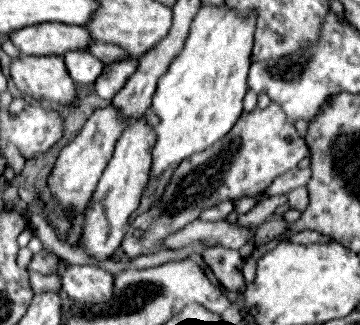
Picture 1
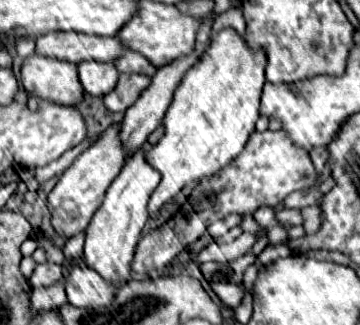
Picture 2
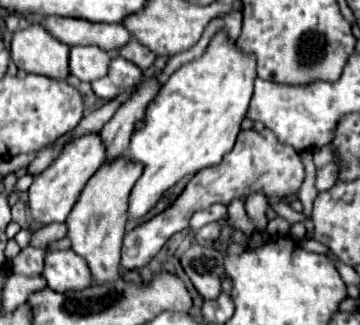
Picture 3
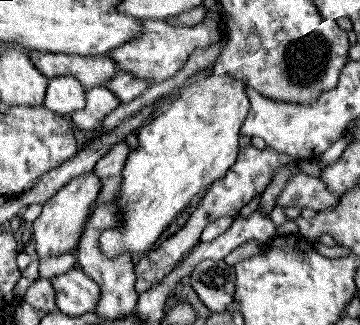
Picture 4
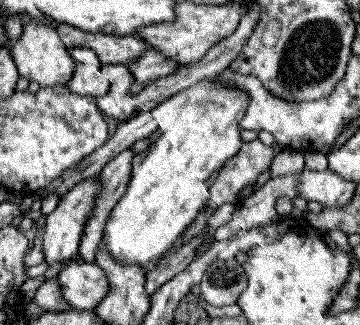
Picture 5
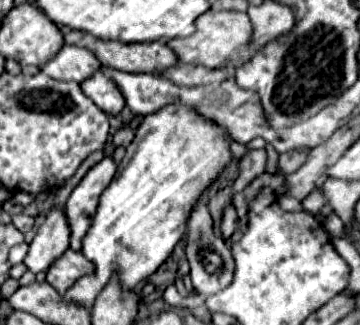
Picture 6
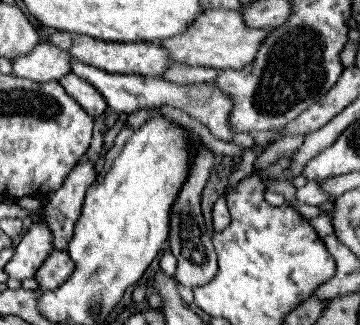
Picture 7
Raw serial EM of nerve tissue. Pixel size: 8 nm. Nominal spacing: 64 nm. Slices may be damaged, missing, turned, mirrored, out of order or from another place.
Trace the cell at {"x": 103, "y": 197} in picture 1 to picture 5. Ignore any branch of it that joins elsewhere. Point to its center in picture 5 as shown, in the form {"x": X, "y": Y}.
{"x": 127, "y": 304}

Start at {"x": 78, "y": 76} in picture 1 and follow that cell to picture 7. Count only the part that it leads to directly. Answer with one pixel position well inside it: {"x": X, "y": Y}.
{"x": 48, "y": 64}

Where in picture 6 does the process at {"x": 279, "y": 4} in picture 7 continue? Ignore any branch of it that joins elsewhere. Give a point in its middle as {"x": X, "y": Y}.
{"x": 272, "y": 19}

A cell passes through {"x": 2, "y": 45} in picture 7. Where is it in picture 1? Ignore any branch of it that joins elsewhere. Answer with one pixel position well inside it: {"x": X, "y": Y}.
{"x": 43, "y": 79}

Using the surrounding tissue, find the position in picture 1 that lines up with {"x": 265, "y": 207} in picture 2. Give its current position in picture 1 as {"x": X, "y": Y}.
{"x": 254, "y": 191}

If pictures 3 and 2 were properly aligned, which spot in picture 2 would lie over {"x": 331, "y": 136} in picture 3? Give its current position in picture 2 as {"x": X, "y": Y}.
{"x": 341, "y": 138}

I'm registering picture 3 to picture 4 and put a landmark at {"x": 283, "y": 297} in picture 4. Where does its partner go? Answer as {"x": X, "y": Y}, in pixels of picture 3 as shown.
{"x": 269, "y": 288}

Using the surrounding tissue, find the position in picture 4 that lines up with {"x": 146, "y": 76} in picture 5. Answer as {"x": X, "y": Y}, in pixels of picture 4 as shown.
{"x": 126, "y": 100}

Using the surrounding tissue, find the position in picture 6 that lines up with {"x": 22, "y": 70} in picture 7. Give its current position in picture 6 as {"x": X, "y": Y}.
{"x": 39, "y": 67}

